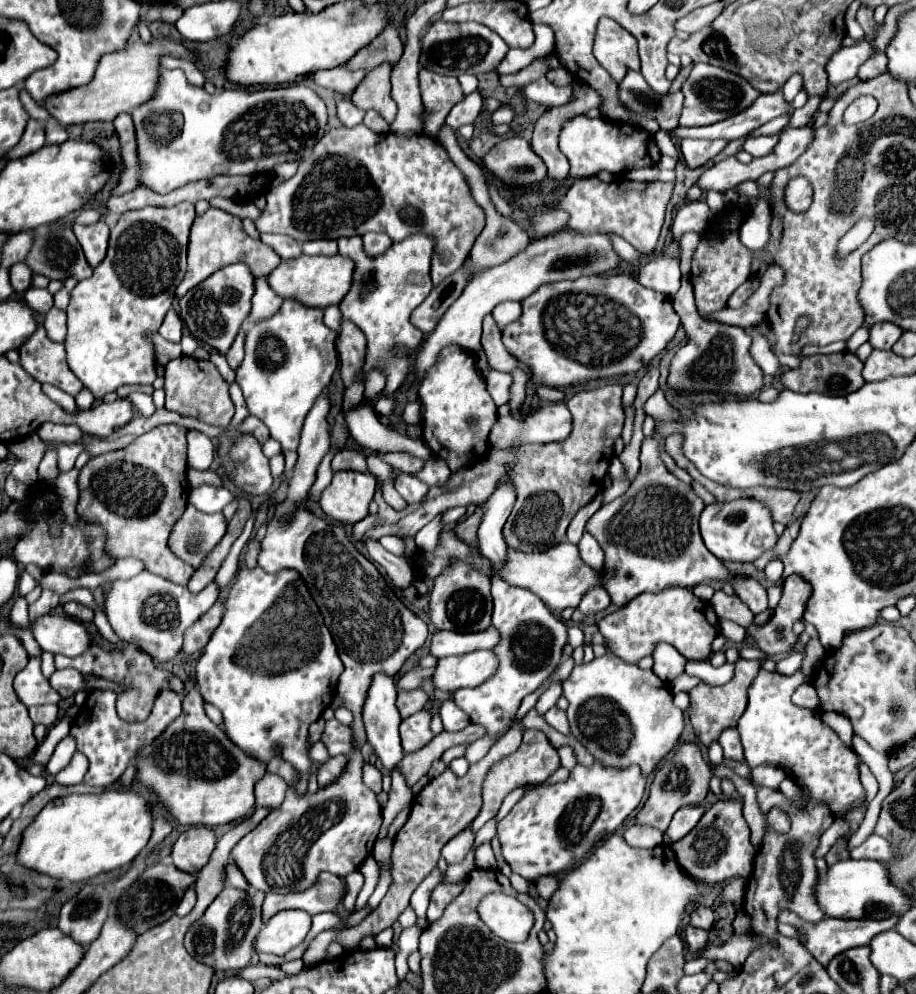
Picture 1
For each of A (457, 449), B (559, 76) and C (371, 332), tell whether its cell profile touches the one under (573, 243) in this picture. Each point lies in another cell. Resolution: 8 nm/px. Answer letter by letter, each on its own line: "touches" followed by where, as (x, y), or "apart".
A: touches (439, 353)
B: apart
C: touches (415, 353)

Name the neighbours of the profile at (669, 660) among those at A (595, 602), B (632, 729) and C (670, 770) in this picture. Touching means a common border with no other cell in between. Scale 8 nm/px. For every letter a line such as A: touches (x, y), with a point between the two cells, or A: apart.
A: apart
B: touches (659, 677)
C: apart

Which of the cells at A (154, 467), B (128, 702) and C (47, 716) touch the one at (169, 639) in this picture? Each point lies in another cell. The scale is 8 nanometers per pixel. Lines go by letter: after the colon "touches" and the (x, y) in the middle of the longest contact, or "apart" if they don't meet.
A: touches (165, 578)
B: touches (152, 658)
C: apart

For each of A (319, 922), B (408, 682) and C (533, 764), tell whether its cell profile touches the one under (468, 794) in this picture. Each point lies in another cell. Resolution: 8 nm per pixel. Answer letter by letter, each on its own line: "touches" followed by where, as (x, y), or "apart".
A: touches (327, 929)
B: apart
C: touches (487, 772)

